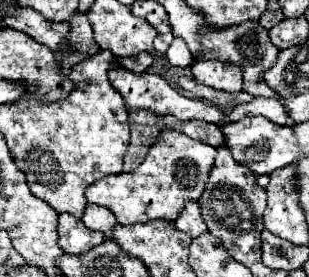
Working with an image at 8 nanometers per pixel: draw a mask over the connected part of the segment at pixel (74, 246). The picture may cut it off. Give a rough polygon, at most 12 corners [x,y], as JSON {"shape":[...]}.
{"shape":[[70,214],[58,218],[58,242],[68,254],[84,254],[104,242]]}

